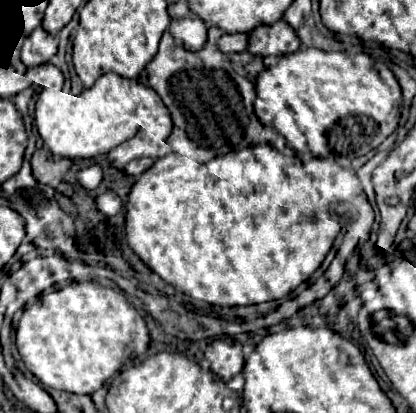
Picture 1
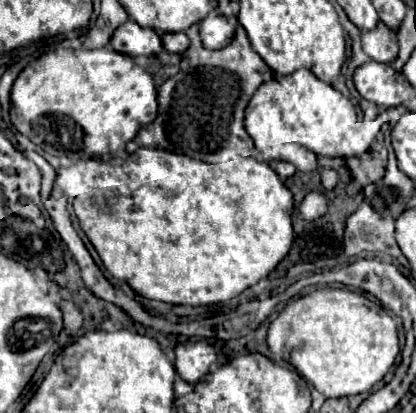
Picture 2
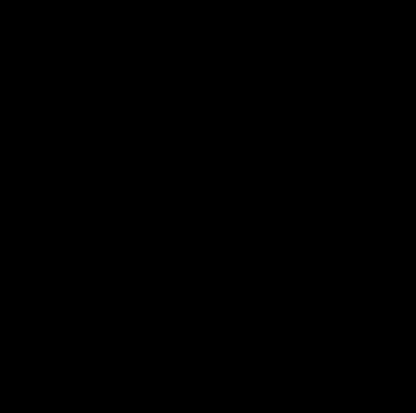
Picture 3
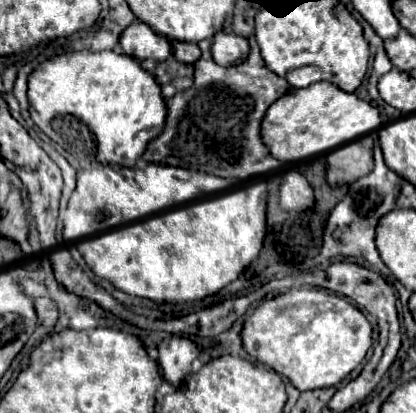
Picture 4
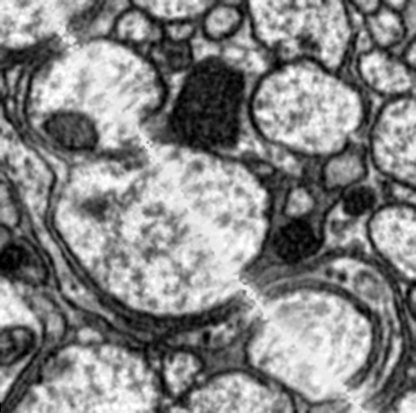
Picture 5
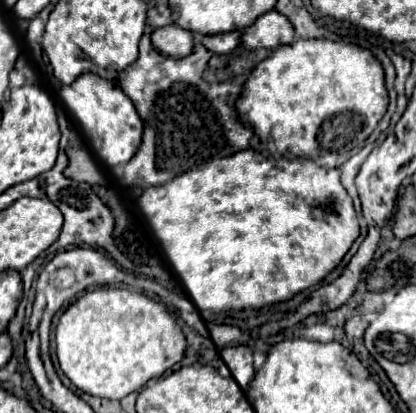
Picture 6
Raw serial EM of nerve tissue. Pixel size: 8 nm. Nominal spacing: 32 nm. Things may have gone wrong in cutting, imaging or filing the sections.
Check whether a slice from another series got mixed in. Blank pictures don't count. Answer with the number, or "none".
none

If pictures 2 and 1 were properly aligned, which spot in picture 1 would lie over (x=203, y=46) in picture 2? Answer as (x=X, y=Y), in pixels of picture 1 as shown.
(x=206, y=48)

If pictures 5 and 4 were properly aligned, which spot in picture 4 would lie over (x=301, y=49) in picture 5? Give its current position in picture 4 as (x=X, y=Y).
(x=313, y=75)

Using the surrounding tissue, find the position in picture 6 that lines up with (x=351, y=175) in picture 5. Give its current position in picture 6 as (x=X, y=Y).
(x=80, y=173)

